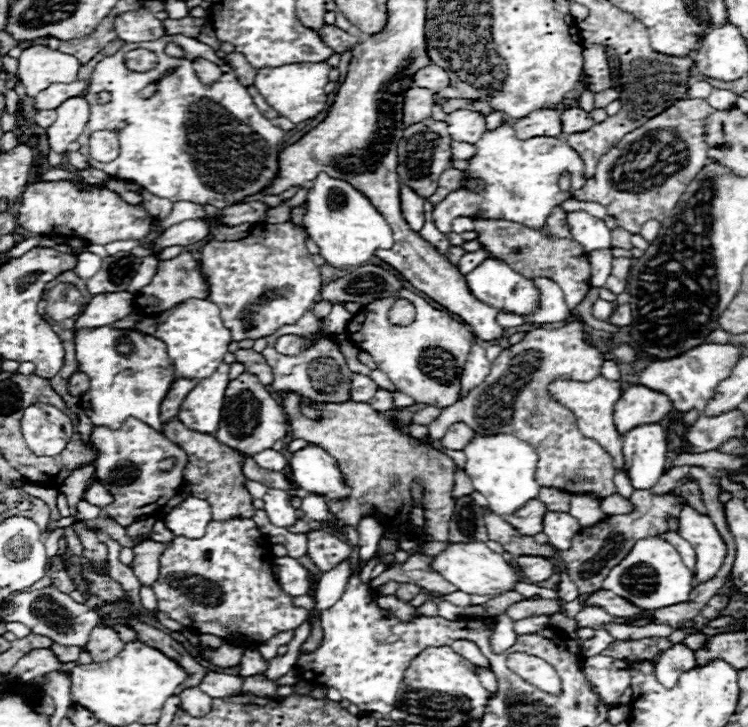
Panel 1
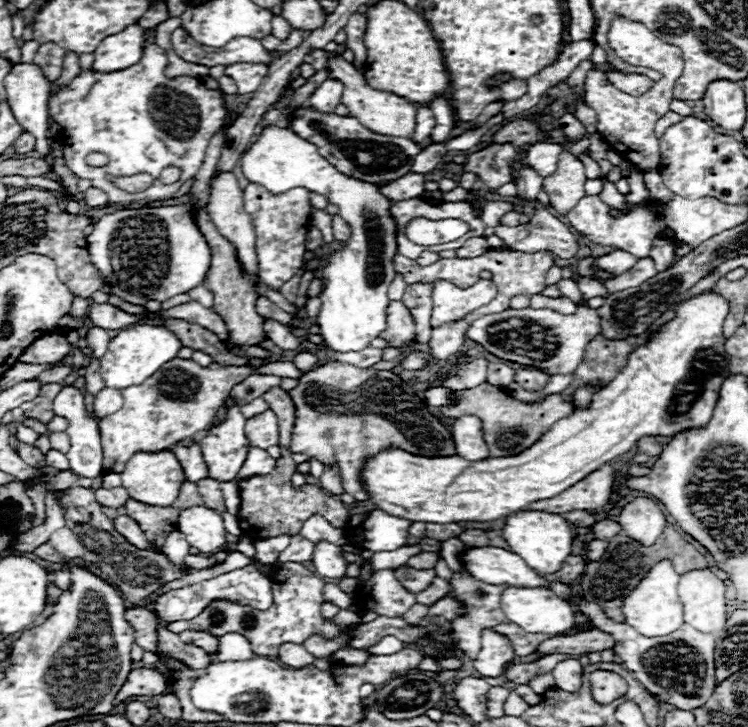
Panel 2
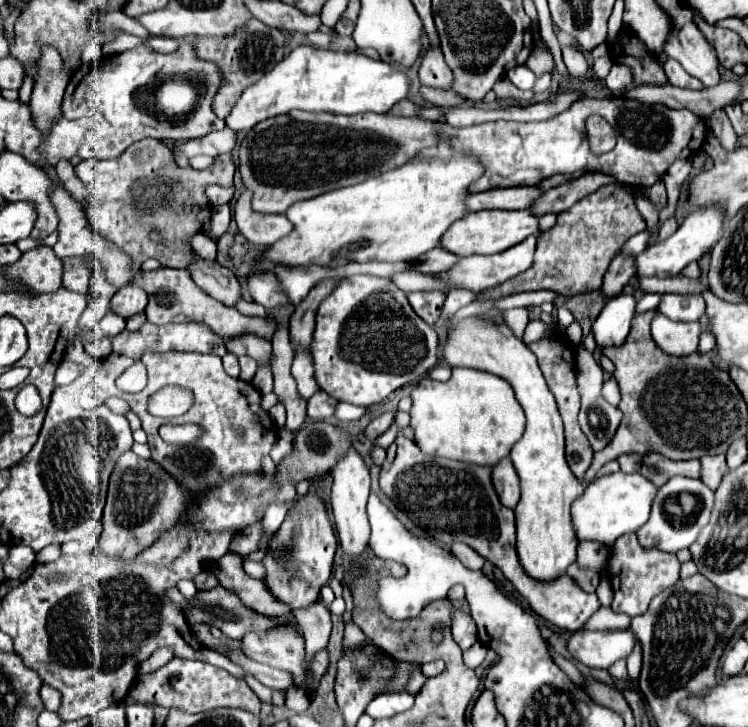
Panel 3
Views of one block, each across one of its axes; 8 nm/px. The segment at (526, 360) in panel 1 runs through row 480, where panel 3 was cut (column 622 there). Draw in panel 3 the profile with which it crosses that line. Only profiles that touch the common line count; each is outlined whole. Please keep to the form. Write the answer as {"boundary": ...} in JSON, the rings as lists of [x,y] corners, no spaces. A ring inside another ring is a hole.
{"boundary":[[[626,534],[622,536],[614,550],[612,556],[608,560],[608,580],[612,584],[614,590],[614,602],[612,602],[612,610],[614,612],[622,612],[628,616],[640,616],[648,610],[650,600],[660,594],[662,590],[666,590],[668,586],[676,584],[680,574],[680,562],[676,558],[676,554],[668,554],[668,552],[648,552],[644,548],[640,548],[636,534]]]}

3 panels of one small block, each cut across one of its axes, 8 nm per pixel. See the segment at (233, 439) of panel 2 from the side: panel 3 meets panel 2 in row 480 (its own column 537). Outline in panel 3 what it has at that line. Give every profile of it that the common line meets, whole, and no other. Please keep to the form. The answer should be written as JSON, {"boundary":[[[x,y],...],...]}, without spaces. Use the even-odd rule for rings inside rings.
{"boundary":[[[480,210],[470,212],[464,218],[456,220],[452,228],[444,232],[440,238],[440,246],[456,256],[472,256],[472,254],[498,254],[508,250],[510,246],[520,244],[526,236],[538,232],[538,218],[530,210]]]}

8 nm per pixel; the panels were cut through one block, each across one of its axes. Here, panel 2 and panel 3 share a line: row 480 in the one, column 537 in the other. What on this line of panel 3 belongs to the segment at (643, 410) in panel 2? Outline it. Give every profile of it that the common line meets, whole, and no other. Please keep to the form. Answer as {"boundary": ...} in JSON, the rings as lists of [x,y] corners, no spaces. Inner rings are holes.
{"boundary":[[[464,318],[462,322],[458,322],[452,332],[448,334],[448,342],[442,348],[442,358],[450,364],[450,366],[466,366],[466,368],[476,368],[482,372],[490,372],[496,374],[500,378],[504,378],[514,394],[516,400],[520,402],[520,406],[526,412],[526,432],[522,436],[522,440],[512,448],[512,462],[514,468],[518,472],[520,478],[520,488],[522,488],[522,498],[516,506],[516,548],[518,548],[518,556],[520,562],[524,566],[524,570],[534,576],[536,580],[552,580],[560,574],[566,572],[568,564],[572,564],[576,560],[576,534],[572,532],[572,524],[570,524],[570,506],[576,500],[576,496],[580,496],[584,492],[582,482],[572,474],[572,470],[568,468],[566,456],[564,456],[564,430],[562,430],[562,420],[556,408],[556,400],[550,392],[550,388],[546,386],[546,380],[538,368],[536,356],[530,352],[530,348],[518,340],[510,328],[506,324],[494,324],[488,318]]]}

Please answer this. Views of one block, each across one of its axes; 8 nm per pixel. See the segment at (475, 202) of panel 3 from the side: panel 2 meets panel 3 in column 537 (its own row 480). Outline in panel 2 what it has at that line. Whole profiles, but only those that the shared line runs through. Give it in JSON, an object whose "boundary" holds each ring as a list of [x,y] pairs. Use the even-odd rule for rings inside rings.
{"boundary":[[[182,440],[176,446],[172,446],[172,452],[176,454],[188,482],[198,482],[198,480],[208,478],[208,468],[204,464],[198,444],[194,444],[190,440]]]}

